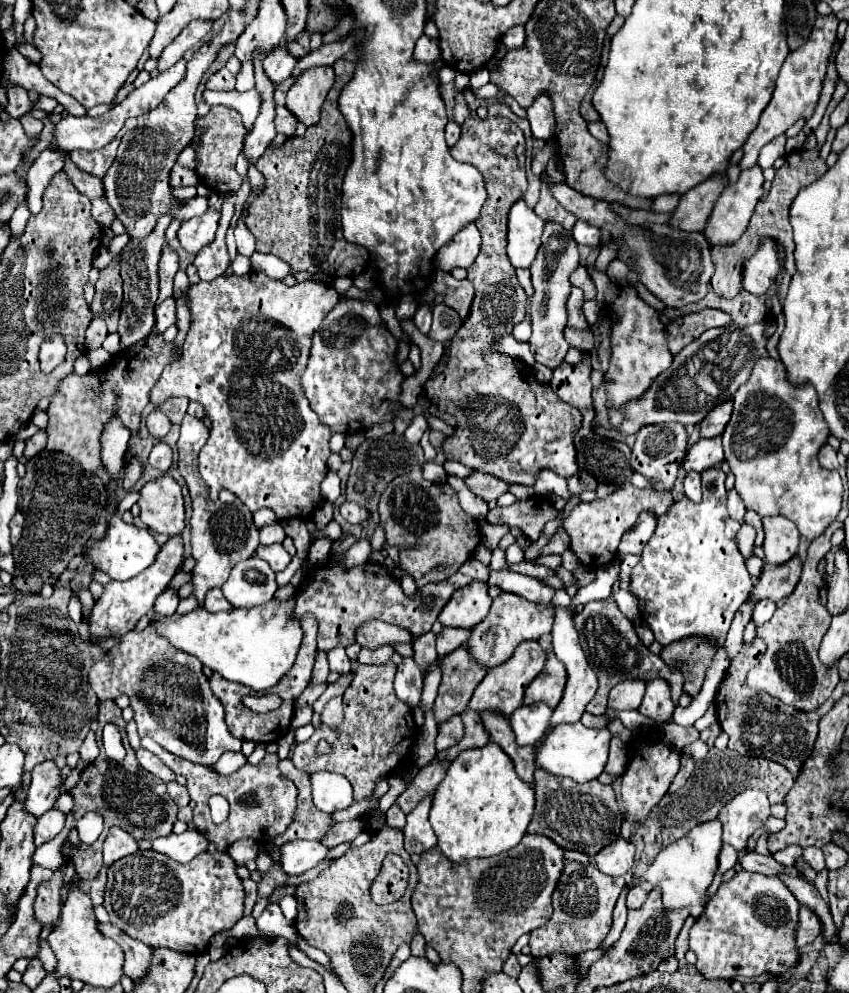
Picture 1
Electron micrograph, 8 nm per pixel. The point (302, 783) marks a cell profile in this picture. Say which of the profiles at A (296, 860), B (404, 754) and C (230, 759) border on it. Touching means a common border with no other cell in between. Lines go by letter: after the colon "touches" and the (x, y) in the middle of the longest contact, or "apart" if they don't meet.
A: touches (297, 839)
B: touches (298, 767)
C: apart

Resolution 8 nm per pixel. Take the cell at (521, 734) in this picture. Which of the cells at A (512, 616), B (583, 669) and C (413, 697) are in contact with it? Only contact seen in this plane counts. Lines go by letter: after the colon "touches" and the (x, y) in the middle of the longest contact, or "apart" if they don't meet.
A: apart
B: touches (550, 717)
C: apart

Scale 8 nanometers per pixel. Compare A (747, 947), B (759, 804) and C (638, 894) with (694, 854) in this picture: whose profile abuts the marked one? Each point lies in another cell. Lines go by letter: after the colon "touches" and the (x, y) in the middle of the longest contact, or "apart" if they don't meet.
A: touches (703, 909)
B: touches (721, 829)
C: touches (649, 882)

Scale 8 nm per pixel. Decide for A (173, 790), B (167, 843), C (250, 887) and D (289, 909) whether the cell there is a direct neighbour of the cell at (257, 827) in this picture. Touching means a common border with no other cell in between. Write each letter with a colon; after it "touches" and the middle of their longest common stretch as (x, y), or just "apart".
A: touches (188, 794)
B: touches (202, 835)
C: apart
D: apart

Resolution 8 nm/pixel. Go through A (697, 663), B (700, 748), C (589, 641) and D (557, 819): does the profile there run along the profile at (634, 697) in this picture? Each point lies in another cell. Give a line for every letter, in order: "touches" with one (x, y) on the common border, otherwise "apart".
A: apart
B: apart
C: touches (617, 684)
D: apart

